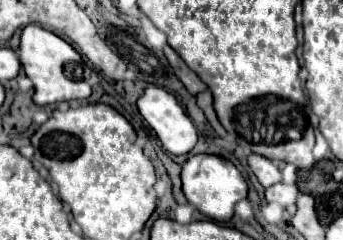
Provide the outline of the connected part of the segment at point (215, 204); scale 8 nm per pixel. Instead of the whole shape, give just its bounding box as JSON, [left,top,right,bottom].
[181,156,247,222]

